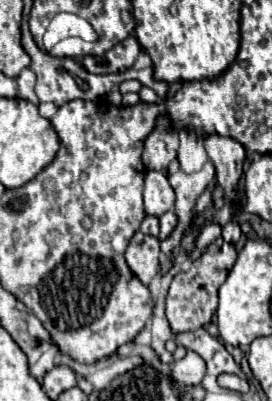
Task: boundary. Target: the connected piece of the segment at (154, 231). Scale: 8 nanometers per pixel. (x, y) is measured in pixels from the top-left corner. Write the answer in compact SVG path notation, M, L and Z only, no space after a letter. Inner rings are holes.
M146 216L142 226L140 226L140 232L144 234L150 234L150 236L158 236L160 228L158 228L158 218L156 216Z

